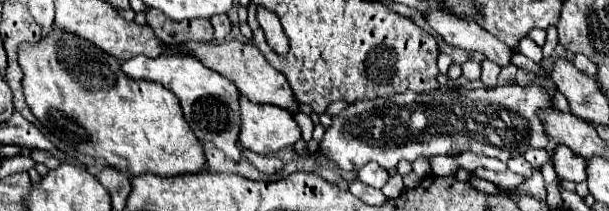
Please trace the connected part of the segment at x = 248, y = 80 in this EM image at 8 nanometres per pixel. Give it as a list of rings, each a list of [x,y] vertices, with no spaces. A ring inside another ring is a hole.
[[[189,42],[185,46],[185,52],[201,60],[207,68],[219,72],[221,76],[227,76],[241,92],[241,96],[247,96],[255,104],[273,104],[291,112],[297,112],[295,98],[291,96],[291,88],[281,72],[277,72],[265,58],[263,54],[251,46],[251,44],[239,44],[239,42],[229,42],[229,44],[213,44],[213,42]]]

